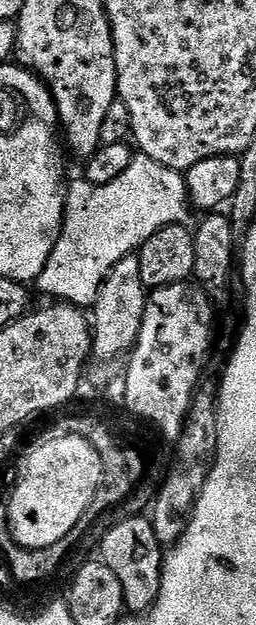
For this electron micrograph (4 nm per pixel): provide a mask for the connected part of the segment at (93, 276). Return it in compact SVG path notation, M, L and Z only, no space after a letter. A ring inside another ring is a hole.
M142 155L107 186L94 188L84 182L70 183L65 197L65 224L39 287L49 298L88 309L97 301L107 274L123 257L136 253L160 228L188 221L189 212L184 175Z

